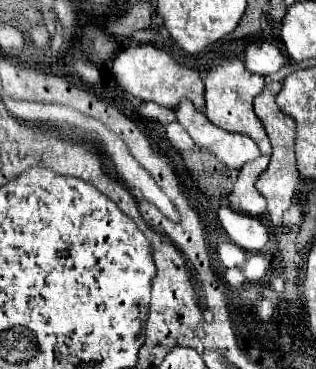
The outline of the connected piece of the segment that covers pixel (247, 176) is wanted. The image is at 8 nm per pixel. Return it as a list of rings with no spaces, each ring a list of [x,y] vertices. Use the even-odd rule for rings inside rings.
[[[259,156],[257,160],[247,162],[241,168],[241,172],[237,176],[237,182],[233,186],[233,192],[231,192],[237,200],[239,210],[249,214],[249,216],[255,216],[255,218],[261,218],[267,212],[267,202],[263,200],[263,196],[255,188],[257,178],[267,168],[267,164],[269,164],[269,156]]]

